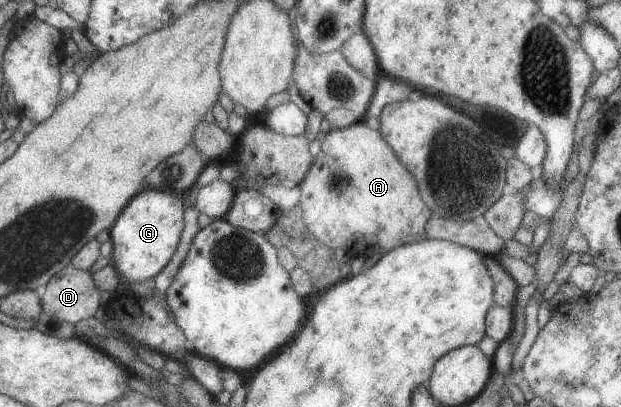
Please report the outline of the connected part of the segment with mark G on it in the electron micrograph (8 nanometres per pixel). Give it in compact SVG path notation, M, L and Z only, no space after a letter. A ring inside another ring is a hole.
M146 187L136 195L122 211L114 227L110 230L113 243L111 261L122 274L124 283L142 282L164 270L178 250L187 222L184 195Z

